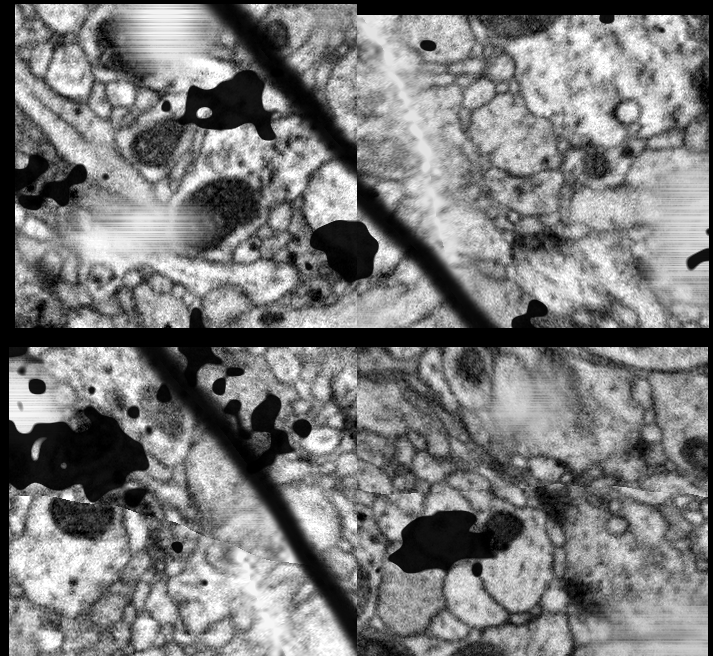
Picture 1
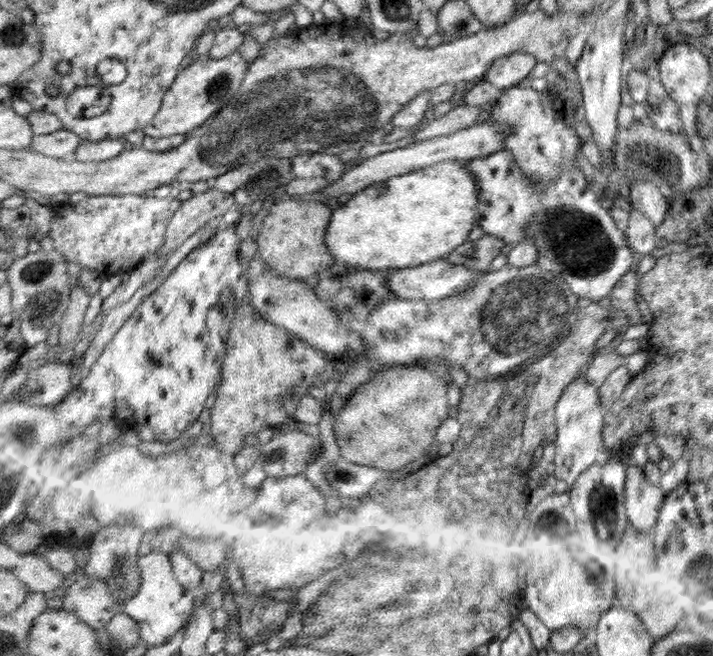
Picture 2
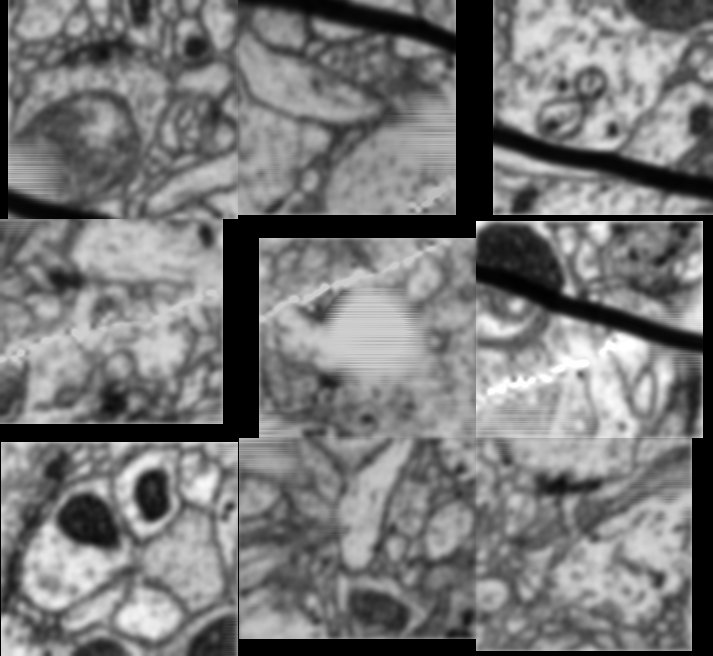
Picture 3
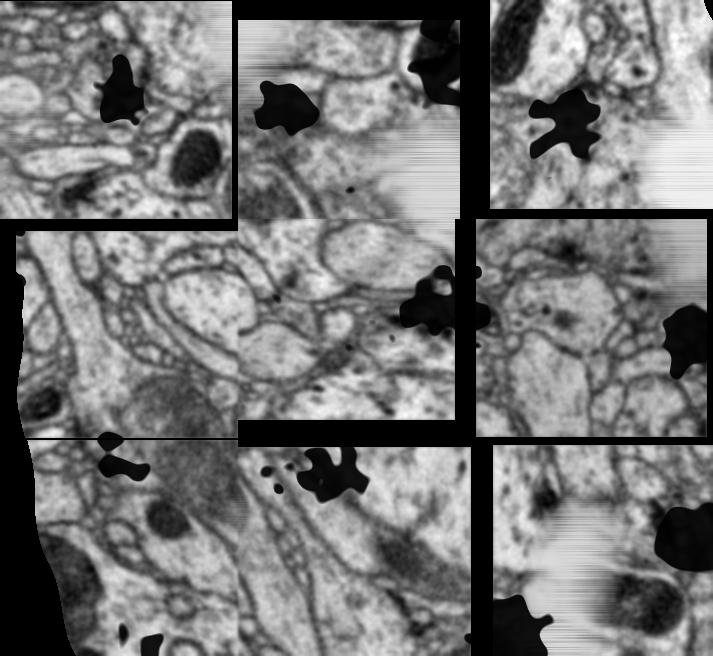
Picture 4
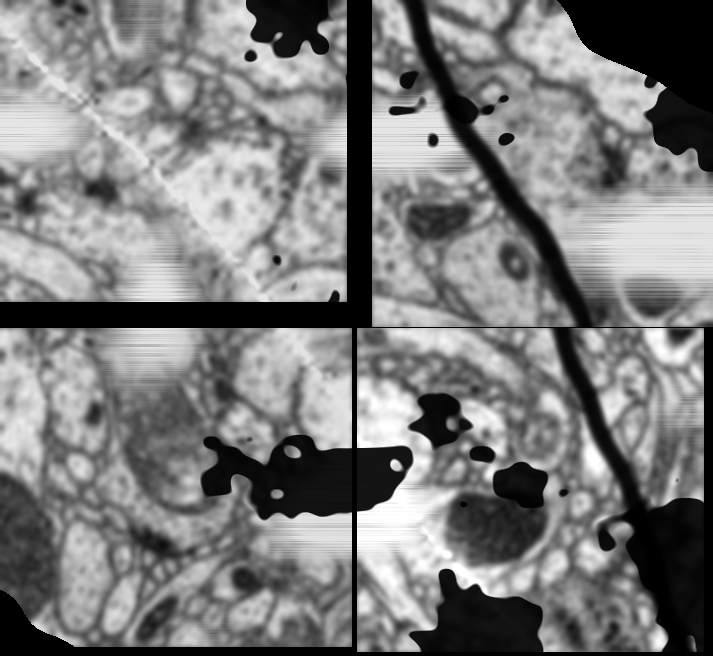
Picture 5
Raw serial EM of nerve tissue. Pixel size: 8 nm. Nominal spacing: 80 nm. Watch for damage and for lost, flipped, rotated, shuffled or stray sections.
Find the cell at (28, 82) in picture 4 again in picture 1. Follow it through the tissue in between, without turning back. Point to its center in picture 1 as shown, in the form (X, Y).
(67, 73)

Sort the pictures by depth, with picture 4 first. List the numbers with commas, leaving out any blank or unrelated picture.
4, 2, 3, 5, 1

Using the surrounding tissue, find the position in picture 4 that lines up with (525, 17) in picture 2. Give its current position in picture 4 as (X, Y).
(40, 260)

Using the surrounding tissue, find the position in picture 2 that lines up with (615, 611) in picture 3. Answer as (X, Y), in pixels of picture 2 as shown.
(147, 411)

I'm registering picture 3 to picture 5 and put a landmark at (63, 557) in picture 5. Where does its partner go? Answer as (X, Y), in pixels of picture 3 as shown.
(19, 4)

